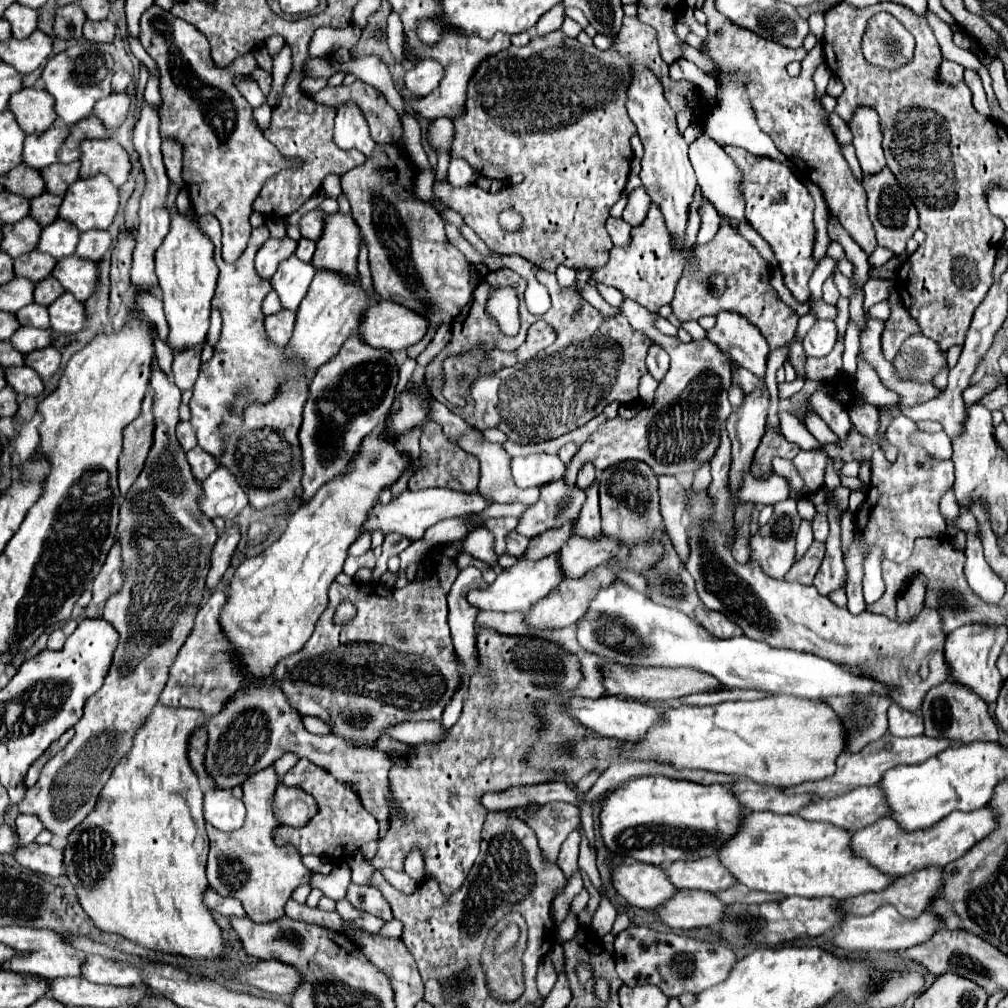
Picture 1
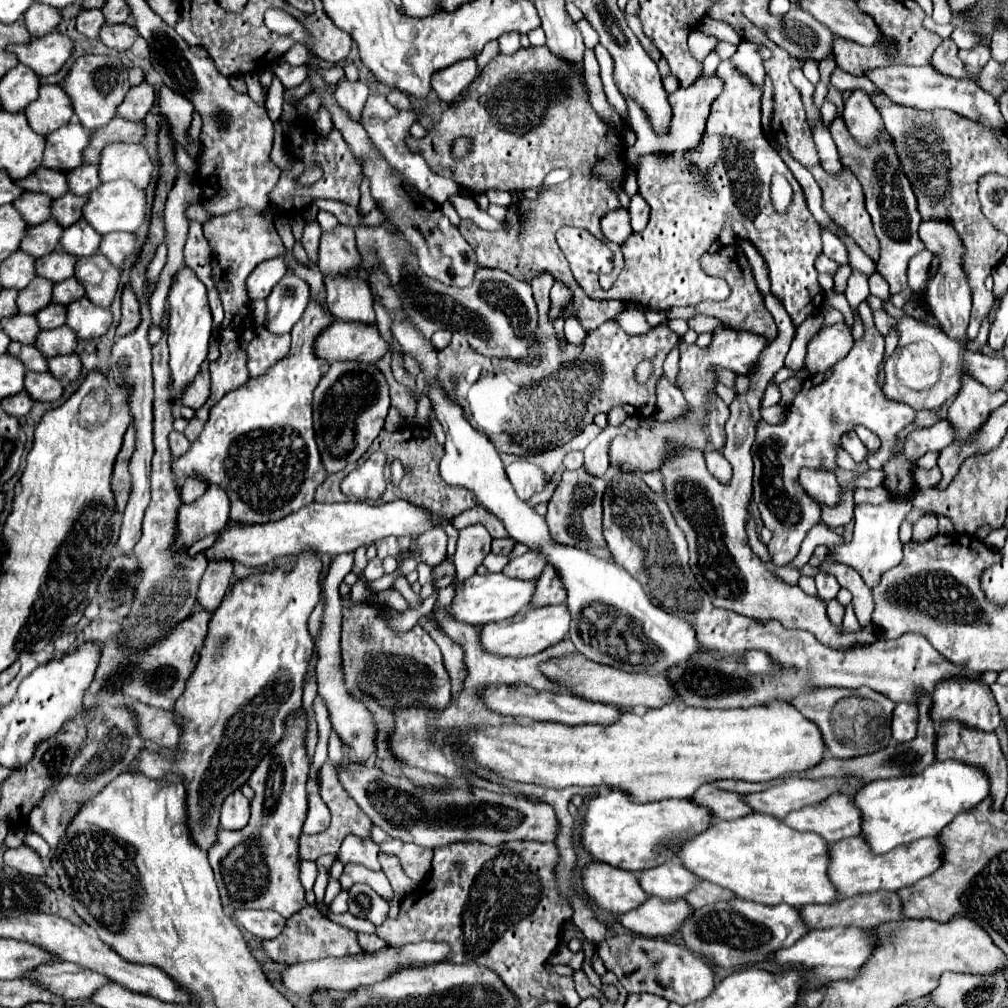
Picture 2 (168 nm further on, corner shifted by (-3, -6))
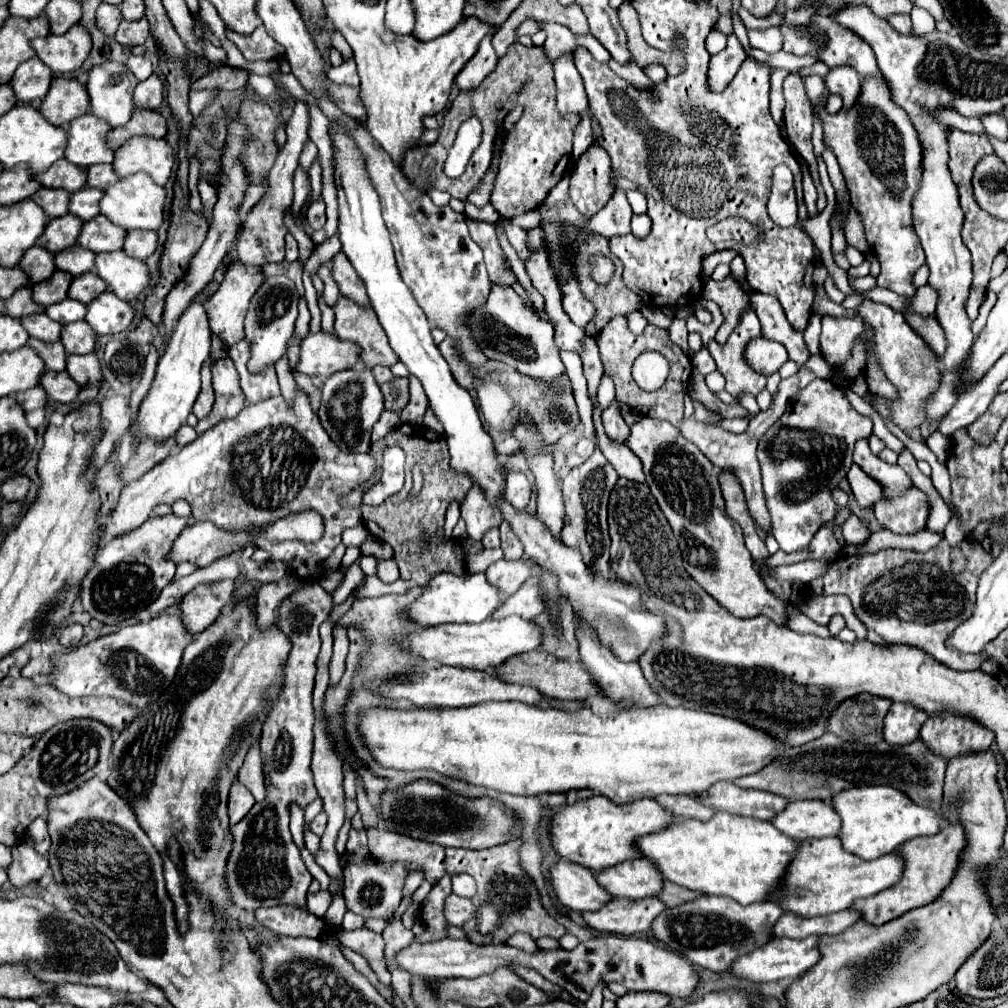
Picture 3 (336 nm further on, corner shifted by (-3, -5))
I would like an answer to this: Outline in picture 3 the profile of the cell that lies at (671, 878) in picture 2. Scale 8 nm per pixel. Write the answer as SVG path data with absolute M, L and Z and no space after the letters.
M644 858L626 860L616 866L604 868L602 872L596 872L596 882L614 898L648 898L656 896L662 888L662 876L652 868L652 862Z

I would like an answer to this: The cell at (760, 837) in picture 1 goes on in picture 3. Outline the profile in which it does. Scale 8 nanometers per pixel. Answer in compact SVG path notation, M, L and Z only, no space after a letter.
M714 814L710 820L676 820L666 828L636 840L640 854L654 862L664 880L700 894L728 896L740 904L770 900L784 868L796 854L796 842L764 820Z

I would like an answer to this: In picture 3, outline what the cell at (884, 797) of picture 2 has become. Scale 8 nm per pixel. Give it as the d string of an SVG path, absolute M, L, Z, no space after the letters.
M888 786L850 788L832 796L830 804L842 820L842 828L838 832L842 848L862 860L874 860L890 854L906 840L936 834L946 822L942 812L936 814L928 808L920 808L918 804L912 804L912 800L908 800L908 796L904 796L900 790Z

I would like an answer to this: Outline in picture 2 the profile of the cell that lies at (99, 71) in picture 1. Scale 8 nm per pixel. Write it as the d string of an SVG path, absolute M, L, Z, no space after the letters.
M82 55L74 61L68 75L64 77L64 91L72 101L72 109L78 117L80 125L90 131L96 131L96 129L108 125L108 121L112 117L116 117L116 107L120 105L120 101L124 99L128 89L130 89L130 85L128 85L126 67L120 63L118 57L112 57L112 55L100 55L100 57Z

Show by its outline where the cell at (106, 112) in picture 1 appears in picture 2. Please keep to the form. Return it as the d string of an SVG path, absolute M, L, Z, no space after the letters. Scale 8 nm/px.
M142 81L138 87L132 87L124 101L118 107L118 115L128 119L128 121L142 121L146 117L146 113L150 111L150 107L154 105L154 89L152 85L148 85L146 81Z

